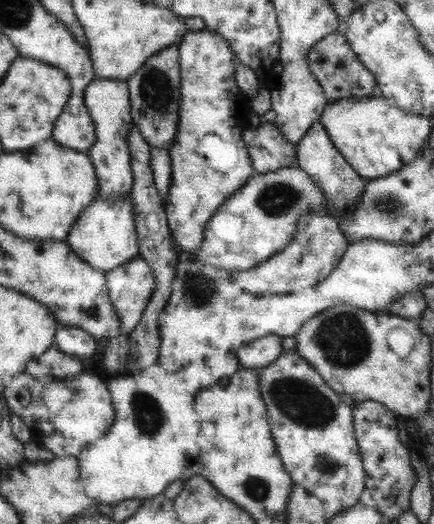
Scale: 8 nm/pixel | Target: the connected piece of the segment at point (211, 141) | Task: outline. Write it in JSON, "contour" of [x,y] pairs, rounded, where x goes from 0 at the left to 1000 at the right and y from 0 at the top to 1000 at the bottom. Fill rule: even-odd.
{"contour":[[[470,53],[431,59],[412,80],[412,128],[417,145],[412,235],[401,273],[389,286],[396,317],[392,365],[376,385],[394,447],[426,485],[452,485],[465,469],[475,426],[521,380],[588,330],[558,269],[558,250],[571,244],[576,223],[574,193],[551,174],[541,155],[541,103],[525,78],[493,59]]]}

